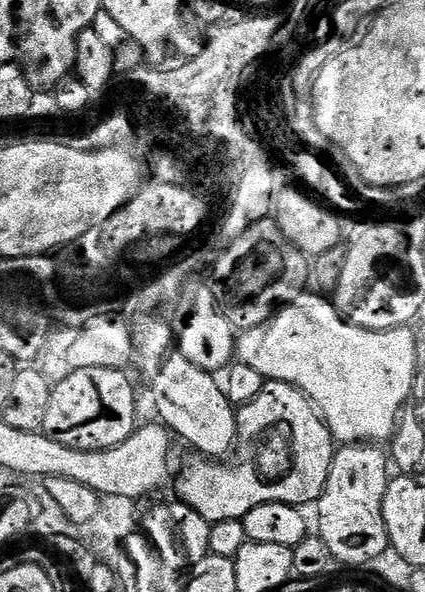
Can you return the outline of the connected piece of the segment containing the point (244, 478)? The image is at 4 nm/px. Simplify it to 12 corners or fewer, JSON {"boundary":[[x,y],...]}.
{"boundary":[[264,383],[239,464],[192,459],[178,499],[212,524],[314,505],[337,444],[311,399]]}

